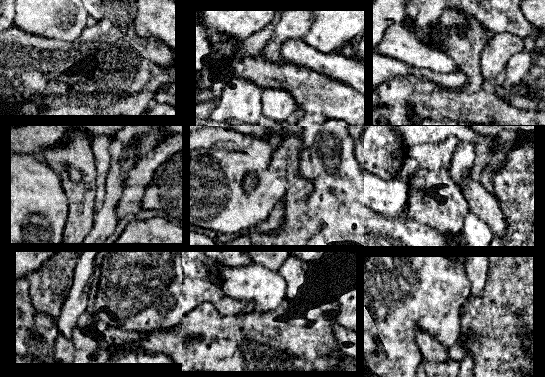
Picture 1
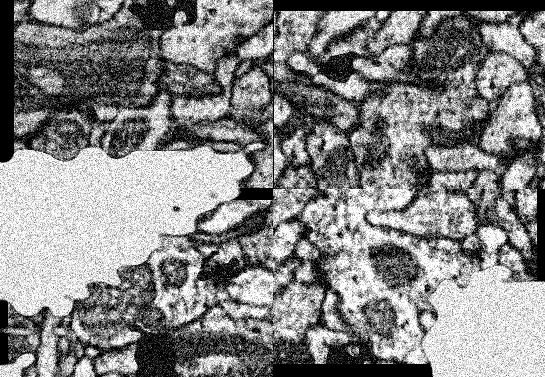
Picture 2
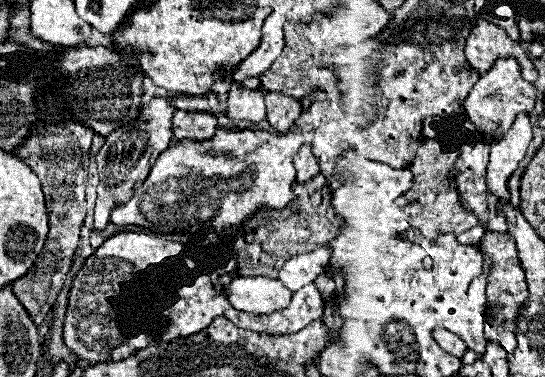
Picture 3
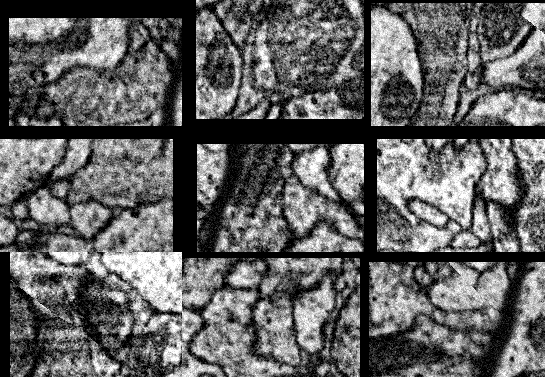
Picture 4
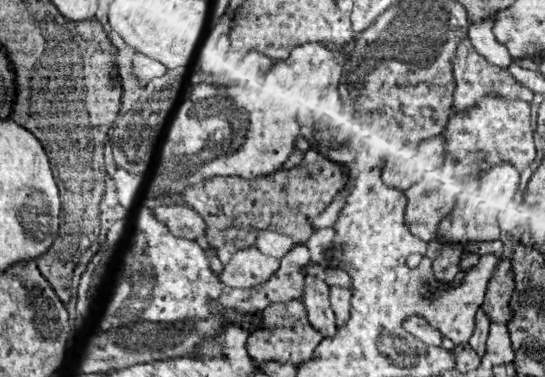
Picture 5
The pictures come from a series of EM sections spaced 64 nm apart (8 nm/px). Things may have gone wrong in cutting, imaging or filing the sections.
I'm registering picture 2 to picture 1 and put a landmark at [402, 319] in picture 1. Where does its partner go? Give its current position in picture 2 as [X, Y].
[416, 311]

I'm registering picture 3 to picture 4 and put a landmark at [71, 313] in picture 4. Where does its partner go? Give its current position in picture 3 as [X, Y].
[69, 89]

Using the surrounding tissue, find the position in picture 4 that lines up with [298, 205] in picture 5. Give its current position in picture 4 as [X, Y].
[144, 94]

